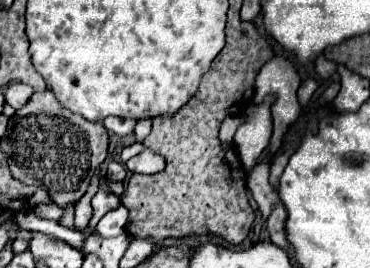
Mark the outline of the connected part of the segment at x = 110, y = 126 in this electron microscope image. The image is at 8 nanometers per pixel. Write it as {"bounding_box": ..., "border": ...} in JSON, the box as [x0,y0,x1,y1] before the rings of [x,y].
{"bounding_box":[104,116,134,136],"border":[[[108,116],[104,120],[104,128],[108,132],[114,132],[116,136],[126,136],[126,134],[132,134],[132,128],[134,128],[134,120],[122,120],[122,118],[116,118],[116,116]]]}

